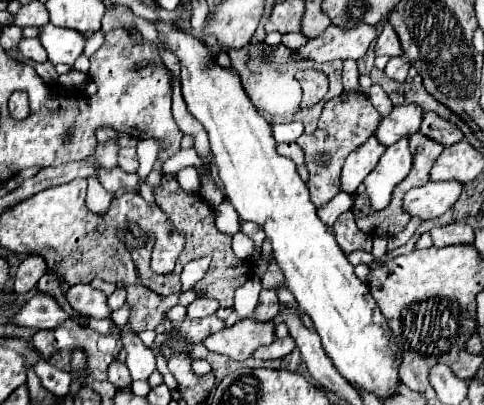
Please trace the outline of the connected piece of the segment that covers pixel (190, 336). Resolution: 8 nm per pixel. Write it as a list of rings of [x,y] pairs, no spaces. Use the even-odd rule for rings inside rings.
[[[207,316],[199,320],[183,320],[179,334],[189,342],[203,342],[203,338],[223,328],[225,328],[225,320],[219,320],[217,316]]]

